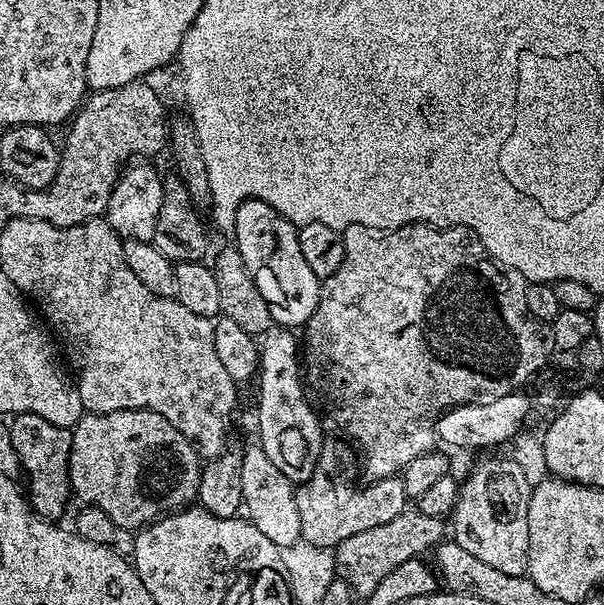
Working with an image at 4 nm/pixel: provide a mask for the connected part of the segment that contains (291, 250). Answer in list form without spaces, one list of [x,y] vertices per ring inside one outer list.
[[[250,198],[235,209],[233,237],[233,246],[239,250],[253,284],[267,302],[274,325],[288,328],[306,326],[317,308],[321,279],[313,276],[309,264],[305,264],[297,227],[269,208],[269,204]]]

